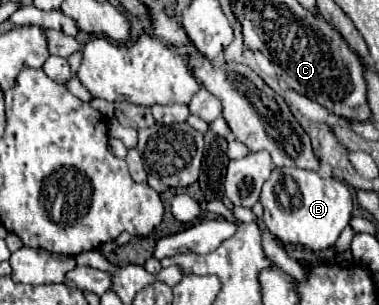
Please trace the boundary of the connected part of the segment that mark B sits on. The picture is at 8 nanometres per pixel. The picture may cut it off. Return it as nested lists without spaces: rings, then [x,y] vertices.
[[[296,167],[274,169],[262,187],[260,201],[264,205],[264,223],[274,237],[284,243],[304,245],[314,253],[332,247],[352,215],[352,193],[346,183],[334,177],[322,179],[316,171]]]

